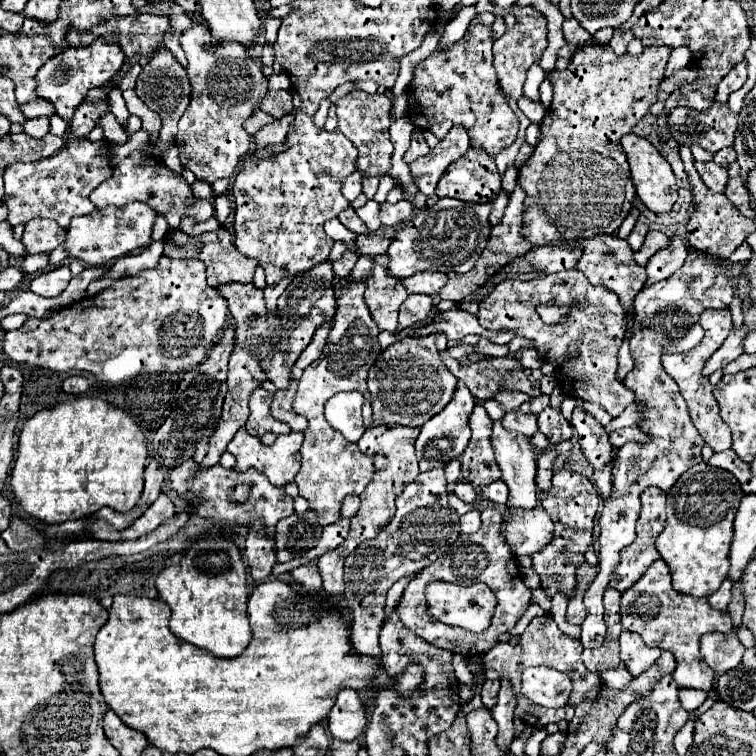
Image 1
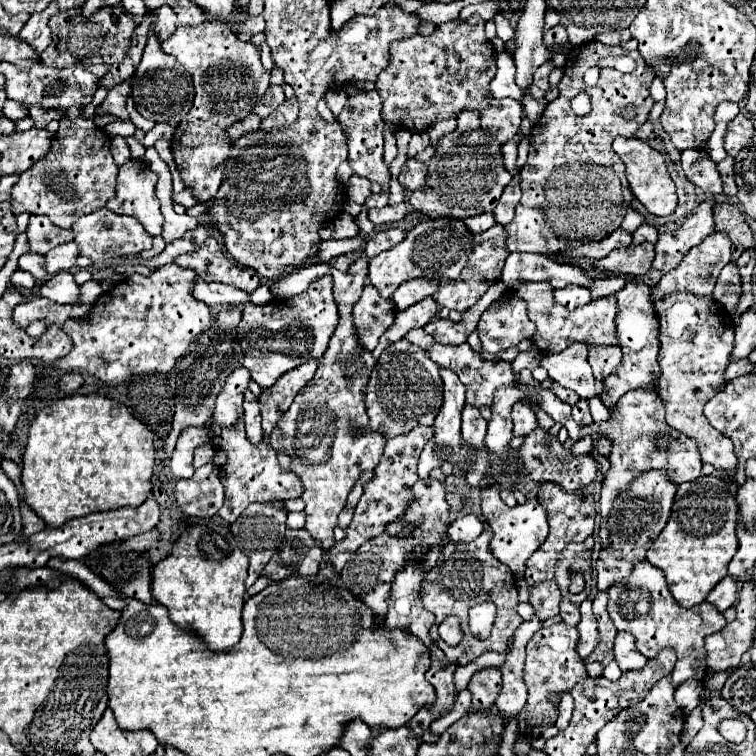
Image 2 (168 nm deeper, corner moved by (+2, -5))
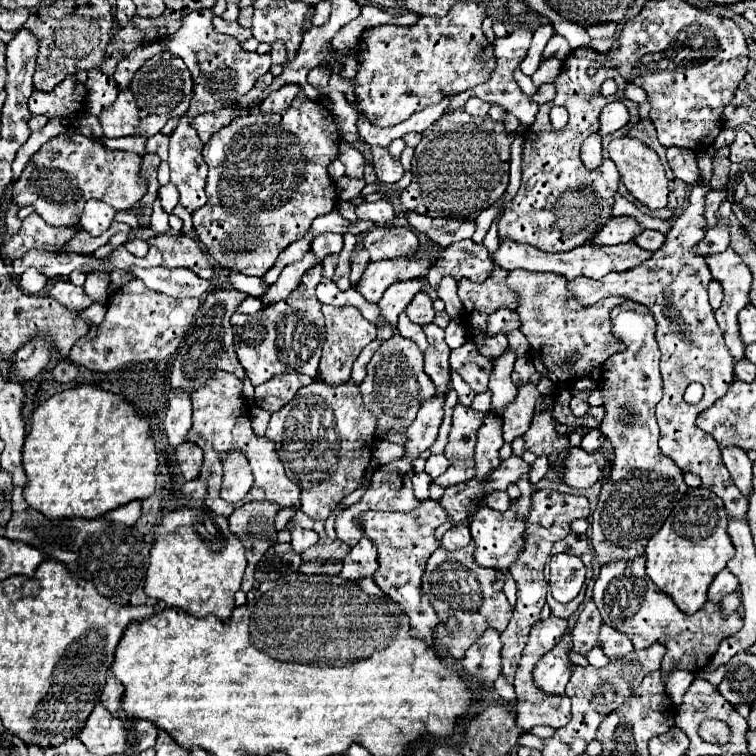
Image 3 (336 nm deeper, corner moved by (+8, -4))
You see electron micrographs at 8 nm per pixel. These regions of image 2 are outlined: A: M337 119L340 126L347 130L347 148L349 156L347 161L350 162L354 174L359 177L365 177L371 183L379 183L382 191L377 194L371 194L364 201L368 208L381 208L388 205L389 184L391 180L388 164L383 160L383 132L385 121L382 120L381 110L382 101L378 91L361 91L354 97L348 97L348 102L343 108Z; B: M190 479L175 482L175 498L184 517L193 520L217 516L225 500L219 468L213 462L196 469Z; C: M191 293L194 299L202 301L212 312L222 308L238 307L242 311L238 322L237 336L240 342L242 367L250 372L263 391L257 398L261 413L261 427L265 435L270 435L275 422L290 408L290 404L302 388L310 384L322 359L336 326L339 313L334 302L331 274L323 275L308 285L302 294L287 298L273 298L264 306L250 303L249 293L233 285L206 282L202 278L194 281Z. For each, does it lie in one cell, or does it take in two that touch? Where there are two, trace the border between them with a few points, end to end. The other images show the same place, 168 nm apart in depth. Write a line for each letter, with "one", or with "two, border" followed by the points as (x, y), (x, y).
A: one
B: one
C: two, border (317, 362), (314, 359), (304, 361), (284, 372), (270, 386), (263, 389)

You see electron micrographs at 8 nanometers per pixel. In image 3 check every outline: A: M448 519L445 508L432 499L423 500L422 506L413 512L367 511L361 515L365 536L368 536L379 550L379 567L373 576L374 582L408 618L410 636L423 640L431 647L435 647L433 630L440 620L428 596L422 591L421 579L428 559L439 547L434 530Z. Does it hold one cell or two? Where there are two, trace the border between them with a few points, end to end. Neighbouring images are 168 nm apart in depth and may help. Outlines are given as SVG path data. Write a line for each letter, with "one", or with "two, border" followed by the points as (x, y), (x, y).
A: one

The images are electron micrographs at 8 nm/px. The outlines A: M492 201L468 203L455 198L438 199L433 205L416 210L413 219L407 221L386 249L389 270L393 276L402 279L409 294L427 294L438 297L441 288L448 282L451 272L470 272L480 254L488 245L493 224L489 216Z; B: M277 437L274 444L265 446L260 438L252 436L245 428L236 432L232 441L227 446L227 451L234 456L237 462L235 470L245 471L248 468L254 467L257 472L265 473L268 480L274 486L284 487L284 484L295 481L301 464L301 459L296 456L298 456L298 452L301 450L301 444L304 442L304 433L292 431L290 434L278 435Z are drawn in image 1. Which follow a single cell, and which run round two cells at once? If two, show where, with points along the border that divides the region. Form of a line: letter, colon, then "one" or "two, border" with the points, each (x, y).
A: two, border (447, 275), (443, 271), (422, 270), (402, 279)
B: one

